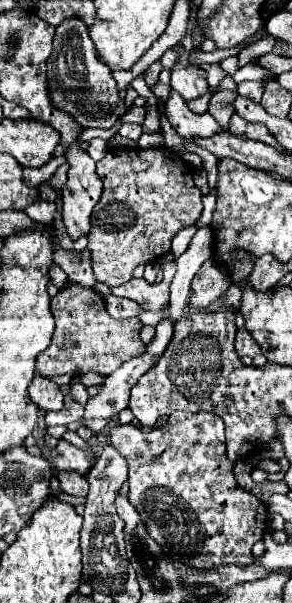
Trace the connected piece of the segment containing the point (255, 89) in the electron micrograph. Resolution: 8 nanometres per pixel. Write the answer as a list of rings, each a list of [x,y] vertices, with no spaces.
[[[241,82],[241,84],[237,86],[237,92],[239,92],[241,96],[251,96],[251,100],[255,100],[257,104],[261,102],[263,90],[265,90],[265,86],[263,86],[261,82]]]

